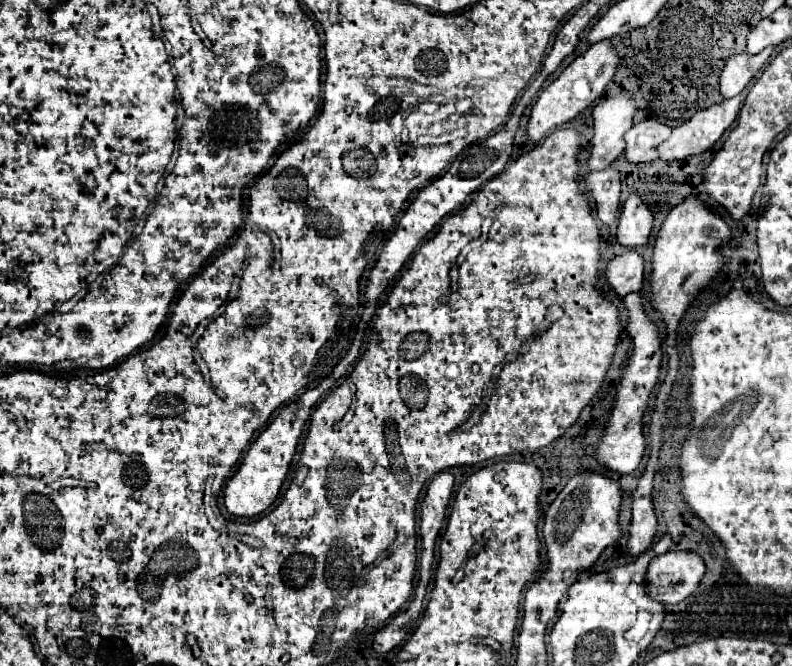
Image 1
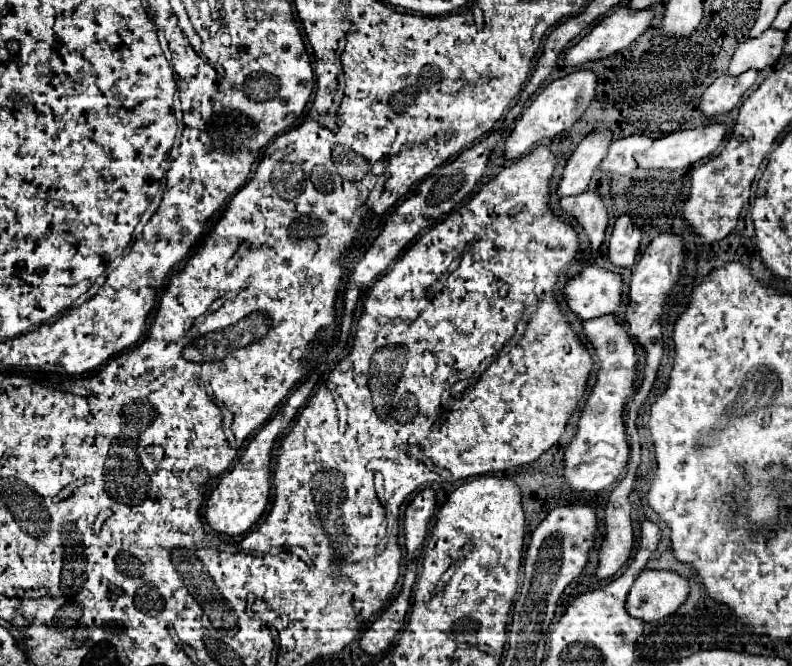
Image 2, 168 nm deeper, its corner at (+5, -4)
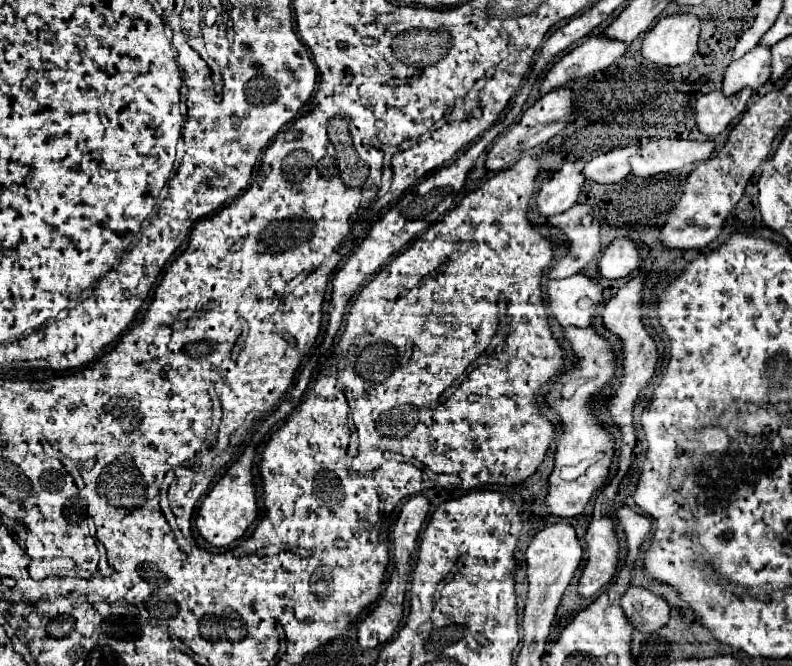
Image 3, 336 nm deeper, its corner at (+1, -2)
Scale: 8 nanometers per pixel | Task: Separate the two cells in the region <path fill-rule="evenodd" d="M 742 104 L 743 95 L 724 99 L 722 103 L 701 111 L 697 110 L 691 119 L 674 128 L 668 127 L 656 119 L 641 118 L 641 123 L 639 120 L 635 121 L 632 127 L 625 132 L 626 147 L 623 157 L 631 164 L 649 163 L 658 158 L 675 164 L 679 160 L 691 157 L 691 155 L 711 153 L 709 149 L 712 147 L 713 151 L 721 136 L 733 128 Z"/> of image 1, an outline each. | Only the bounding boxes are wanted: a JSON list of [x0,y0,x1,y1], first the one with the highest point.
[[656,95,743,164],[624,118,672,164]]

